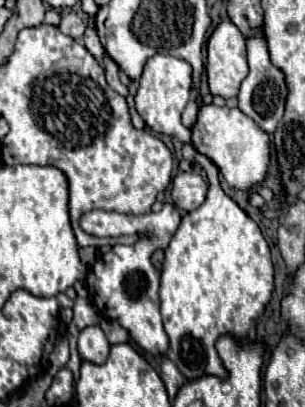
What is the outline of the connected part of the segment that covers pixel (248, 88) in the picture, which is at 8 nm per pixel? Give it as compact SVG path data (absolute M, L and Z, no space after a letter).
M263 35L247 39L247 59L249 59L249 75L243 79L241 89L239 89L239 109L247 117L251 117L265 133L273 135L285 109L285 99L287 99L285 77L281 75L281 71L277 71L277 67L271 65L267 41Z

